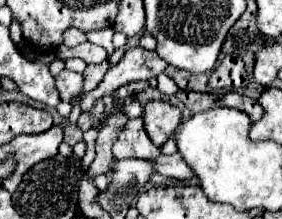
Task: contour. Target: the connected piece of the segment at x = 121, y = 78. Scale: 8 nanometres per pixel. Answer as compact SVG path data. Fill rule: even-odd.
M141 46L131 48L125 52L125 56L121 58L119 64L109 68L109 72L105 74L105 78L101 80L101 84L95 90L81 96L79 108L81 108L81 112L91 112L93 104L99 98L103 98L105 94L113 94L117 88L121 88L133 80L157 78L165 68L167 68L167 62L157 52L149 52Z

